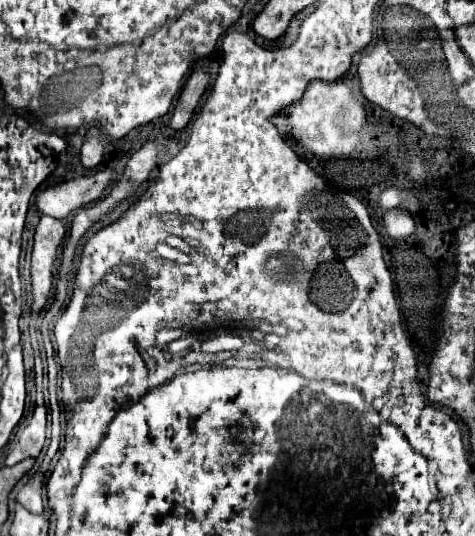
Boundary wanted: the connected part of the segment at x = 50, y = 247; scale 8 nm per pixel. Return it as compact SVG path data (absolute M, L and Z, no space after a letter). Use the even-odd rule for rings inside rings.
M43 215L35 229L35 245L31 255L31 285L33 285L33 311L41 311L51 291L51 267L57 257L57 249L65 237L65 223Z

